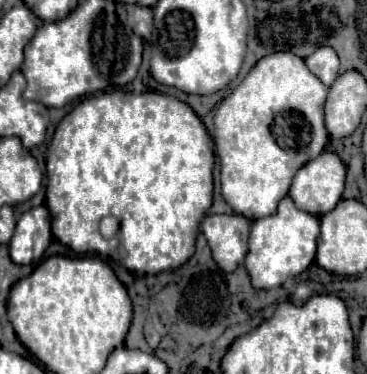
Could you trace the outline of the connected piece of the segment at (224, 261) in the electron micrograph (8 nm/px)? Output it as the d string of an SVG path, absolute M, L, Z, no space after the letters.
M207 215L201 221L201 233L213 251L213 259L223 271L235 271L245 259L251 221L245 215Z

